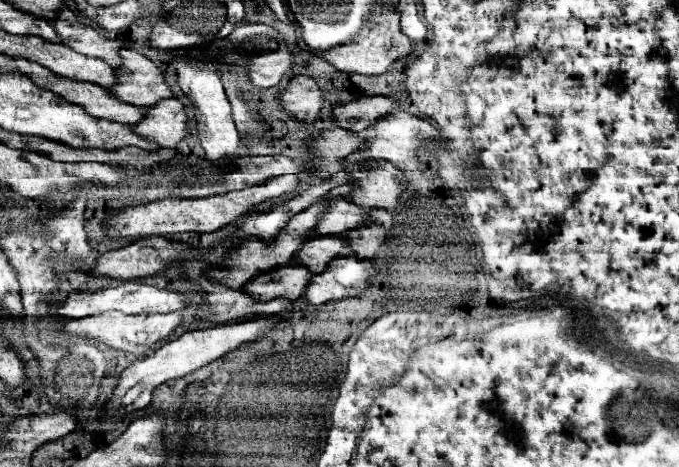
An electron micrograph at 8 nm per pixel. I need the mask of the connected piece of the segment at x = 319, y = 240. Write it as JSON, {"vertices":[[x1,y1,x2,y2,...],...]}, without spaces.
{"vertices":[[318,235,310,239,310,243,302,247,302,251,298,251,296,263,306,263,310,271,322,273,332,259,344,255,346,245,348,245,346,237,320,237]]}

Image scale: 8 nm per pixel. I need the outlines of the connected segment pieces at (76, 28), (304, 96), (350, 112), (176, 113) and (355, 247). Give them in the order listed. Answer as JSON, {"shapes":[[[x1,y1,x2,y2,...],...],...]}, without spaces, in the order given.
{"shapes":[[[58,17,54,21,54,25,56,25,58,35,62,35,62,43,72,47,74,51,106,59,106,63,110,63,116,69,118,69,118,65,122,65,120,49,126,47,124,39,108,39,106,35,80,25,76,19,66,21,66,19]],[[298,75,290,79,290,85,280,97,280,105,290,117,304,123,314,123,324,105,324,91,314,77]],[[360,97,346,105,334,109,334,121,338,127,360,133,374,125,374,121,386,117,392,109,398,107,398,101,392,97]],[[164,99,150,107,150,115,134,129,146,135,146,139,154,139,160,147,176,147,176,143,190,135,186,105,180,99]],[[372,211,372,215,374,215,372,227,362,227,362,231,350,231,350,235,346,235,350,239,350,249,360,259,374,259,380,245,386,243,388,233,394,227,392,213]]]}

